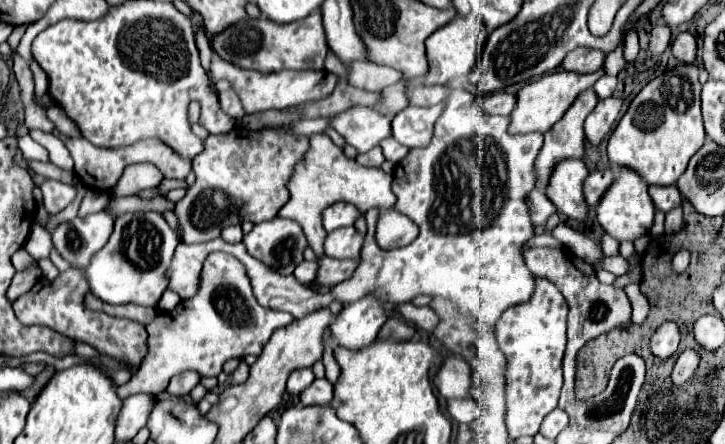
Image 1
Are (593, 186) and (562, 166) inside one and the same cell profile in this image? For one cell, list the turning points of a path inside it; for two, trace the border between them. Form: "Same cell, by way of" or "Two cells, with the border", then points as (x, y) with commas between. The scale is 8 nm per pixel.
Two cells, with the border (588, 172), (585, 181), (582, 183), (582, 195), (585, 197), (585, 202), (588, 206), (588, 209)

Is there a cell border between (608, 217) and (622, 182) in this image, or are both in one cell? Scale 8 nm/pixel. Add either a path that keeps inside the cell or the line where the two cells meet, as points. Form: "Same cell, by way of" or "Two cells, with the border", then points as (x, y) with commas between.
Same cell, by way of (612, 200)

